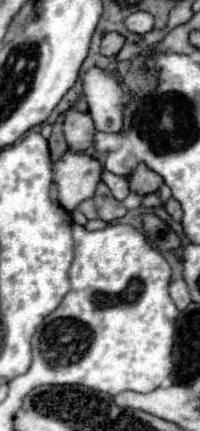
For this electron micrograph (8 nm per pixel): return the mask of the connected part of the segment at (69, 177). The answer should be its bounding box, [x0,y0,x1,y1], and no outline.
[52,151,102,211]

